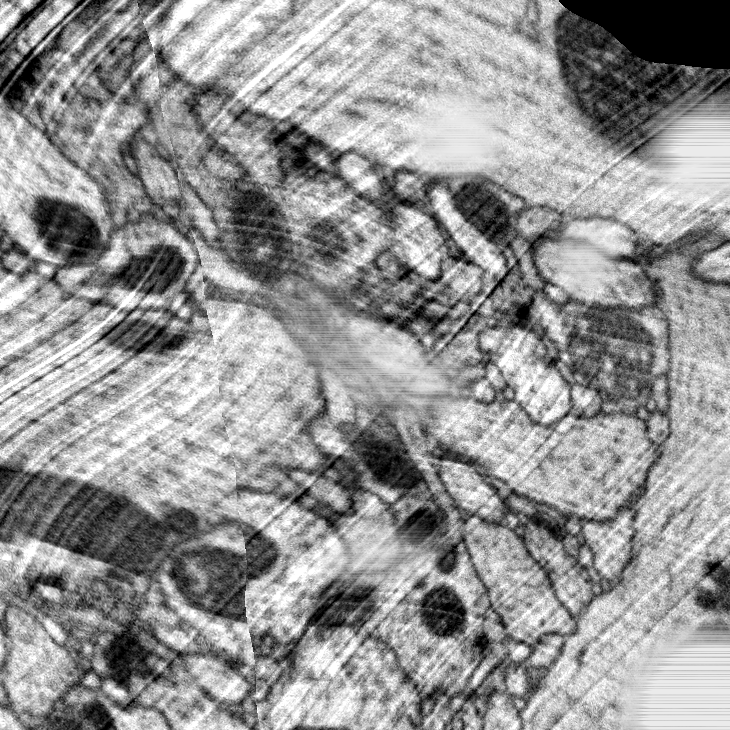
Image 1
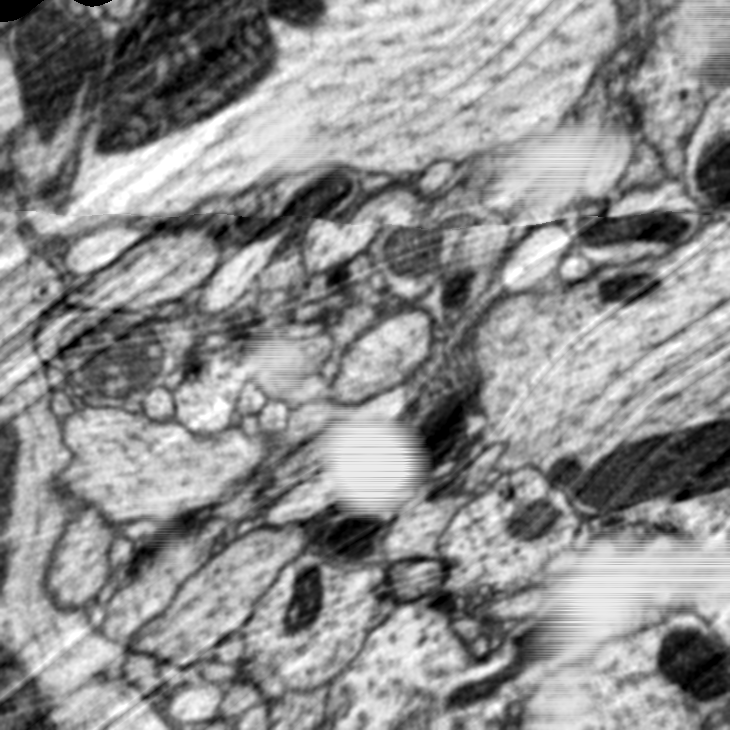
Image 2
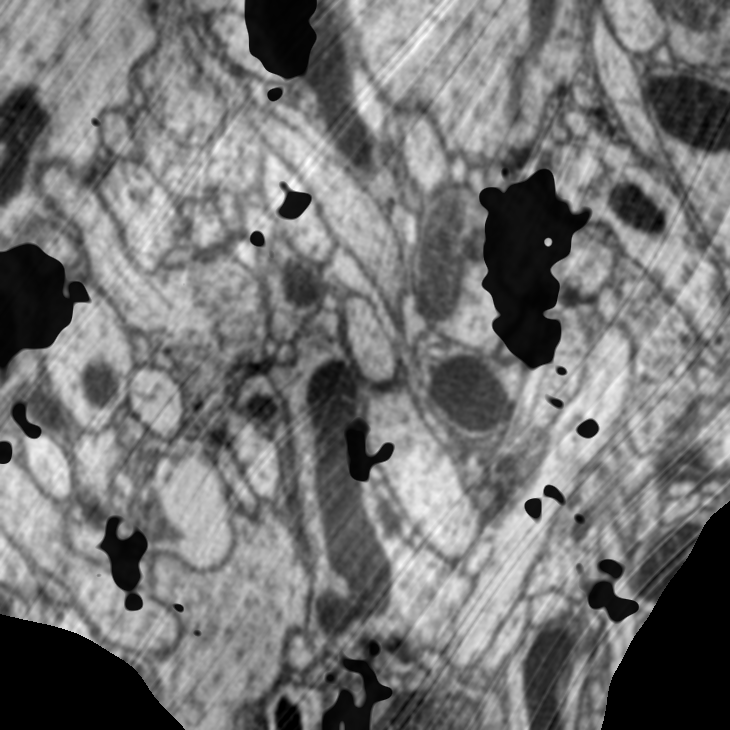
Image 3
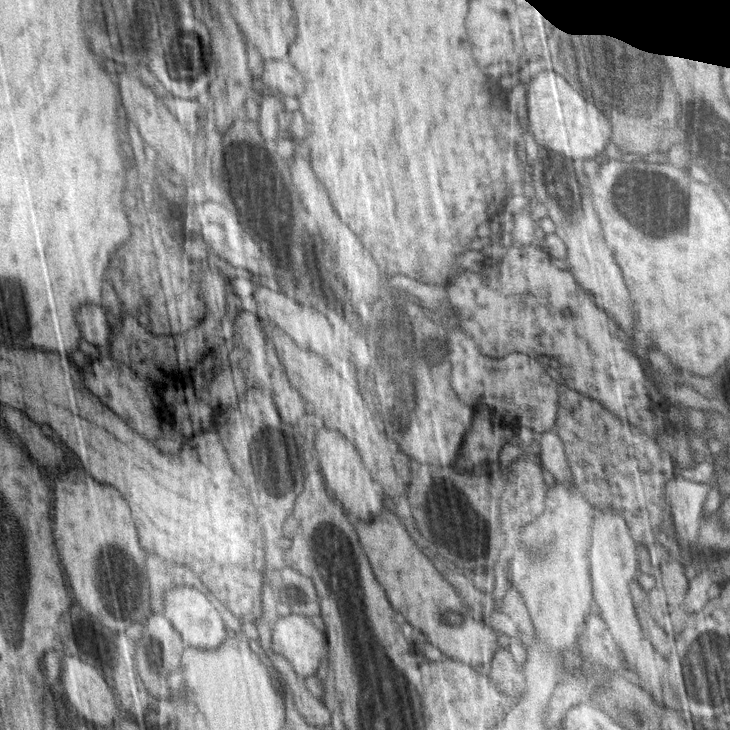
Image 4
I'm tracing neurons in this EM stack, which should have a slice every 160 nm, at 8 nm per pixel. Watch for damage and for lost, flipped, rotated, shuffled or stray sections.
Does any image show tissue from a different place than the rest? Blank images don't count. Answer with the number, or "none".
none

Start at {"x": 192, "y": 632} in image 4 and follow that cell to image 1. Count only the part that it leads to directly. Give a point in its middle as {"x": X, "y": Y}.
{"x": 478, "y": 247}

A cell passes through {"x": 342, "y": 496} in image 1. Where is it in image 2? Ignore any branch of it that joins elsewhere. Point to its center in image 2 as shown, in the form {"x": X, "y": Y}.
{"x": 482, "y": 465}

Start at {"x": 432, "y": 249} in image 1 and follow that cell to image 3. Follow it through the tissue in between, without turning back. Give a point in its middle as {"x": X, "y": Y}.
{"x": 146, "y": 216}

